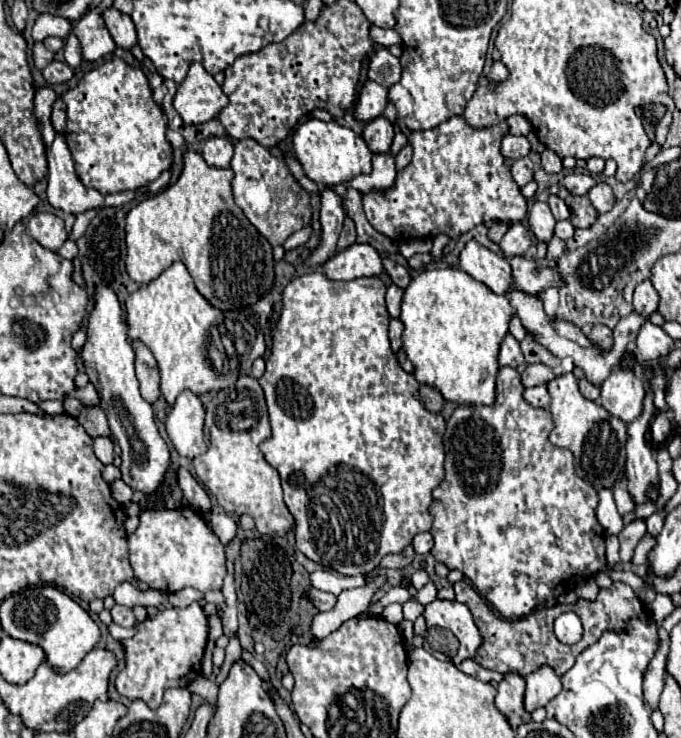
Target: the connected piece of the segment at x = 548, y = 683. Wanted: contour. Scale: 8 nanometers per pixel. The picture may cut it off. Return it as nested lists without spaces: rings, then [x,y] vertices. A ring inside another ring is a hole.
[[[541,665],[539,669],[535,669],[525,677],[525,681],[527,681],[527,691],[525,691],[527,711],[547,705],[553,697],[561,693],[561,679],[549,665]]]

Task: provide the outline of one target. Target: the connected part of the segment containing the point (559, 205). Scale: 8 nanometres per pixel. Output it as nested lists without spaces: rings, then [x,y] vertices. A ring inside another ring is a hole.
[[[549,195],[549,207],[551,207],[551,213],[553,213],[553,217],[557,219],[557,221],[561,221],[561,219],[569,219],[569,207],[565,205],[565,201],[561,201],[557,195]]]

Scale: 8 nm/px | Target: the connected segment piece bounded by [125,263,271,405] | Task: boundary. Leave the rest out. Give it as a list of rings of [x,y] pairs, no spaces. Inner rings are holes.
[[[173,263],[169,269],[165,269],[155,281],[149,285],[141,285],[129,299],[125,301],[127,309],[127,321],[129,341],[141,341],[157,359],[159,377],[161,377],[161,393],[167,401],[167,405],[173,405],[177,395],[181,391],[193,391],[195,395],[203,395],[209,391],[219,391],[237,381],[237,377],[247,375],[249,363],[253,363],[257,357],[265,353],[265,327],[269,325],[271,315],[271,303],[267,297],[259,299],[255,305],[243,309],[243,311],[219,311],[213,305],[205,301],[205,297],[195,289],[193,279],[183,263]]]

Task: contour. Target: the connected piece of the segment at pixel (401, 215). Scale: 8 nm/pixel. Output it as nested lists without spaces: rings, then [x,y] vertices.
[[[451,117],[429,131],[409,133],[407,139],[413,147],[413,159],[397,173],[395,187],[363,195],[369,223],[379,233],[399,243],[409,239],[433,239],[441,233],[457,237],[471,231],[475,225],[489,225],[491,221],[523,221],[527,217],[527,201],[501,155],[501,139],[505,135],[505,123],[473,129],[463,117]]]

